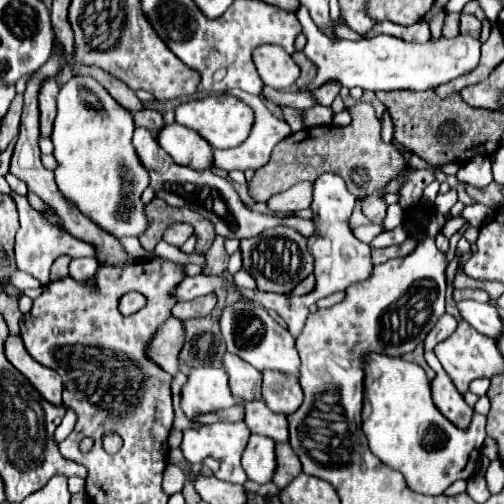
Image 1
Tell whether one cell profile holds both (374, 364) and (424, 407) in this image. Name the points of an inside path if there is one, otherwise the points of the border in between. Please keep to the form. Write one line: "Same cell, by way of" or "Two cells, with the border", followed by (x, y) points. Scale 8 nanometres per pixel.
Same cell, by way of (398, 383)

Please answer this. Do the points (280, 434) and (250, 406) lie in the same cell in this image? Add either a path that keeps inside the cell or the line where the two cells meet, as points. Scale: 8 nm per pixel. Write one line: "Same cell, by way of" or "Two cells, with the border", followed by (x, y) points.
Same cell, by way of (276, 434)

